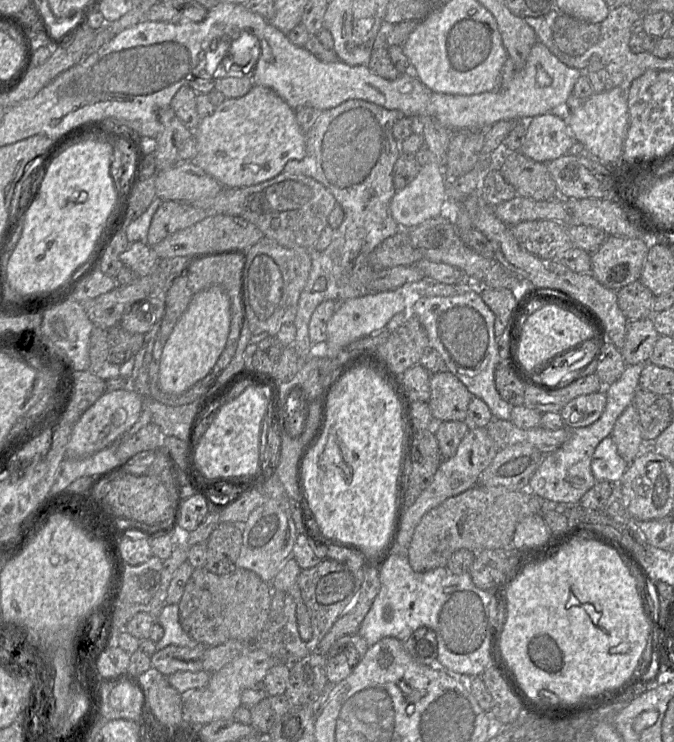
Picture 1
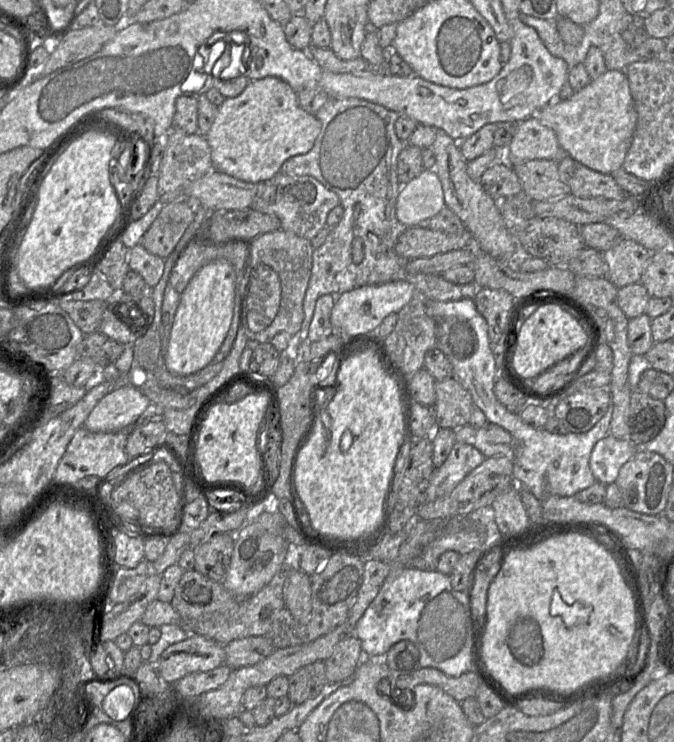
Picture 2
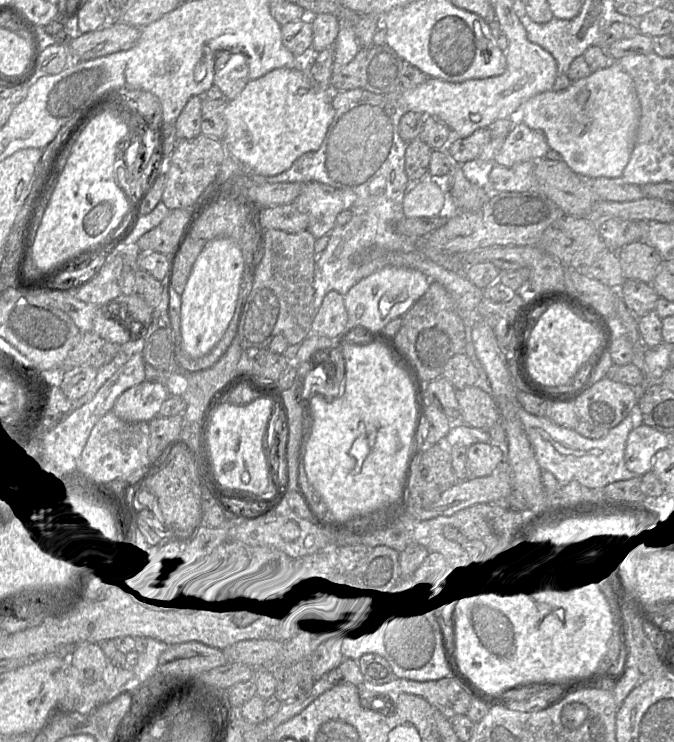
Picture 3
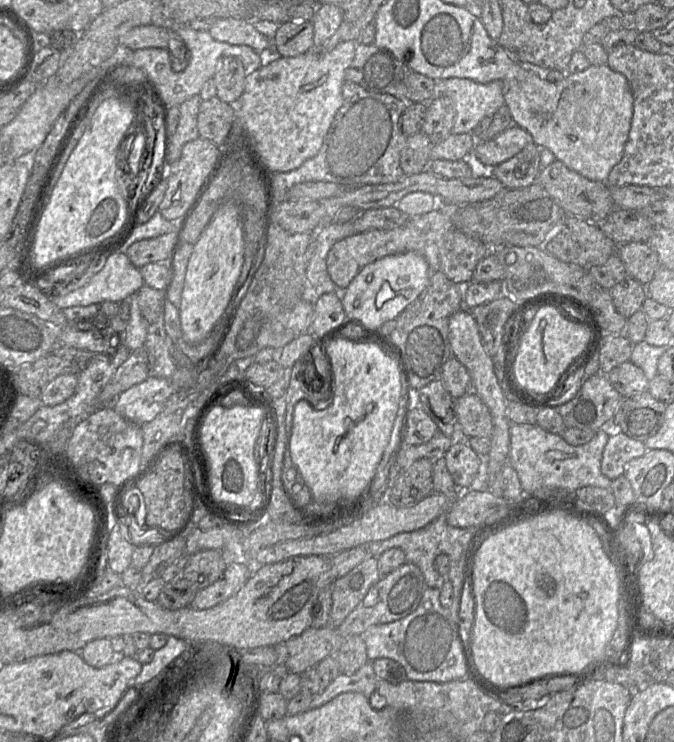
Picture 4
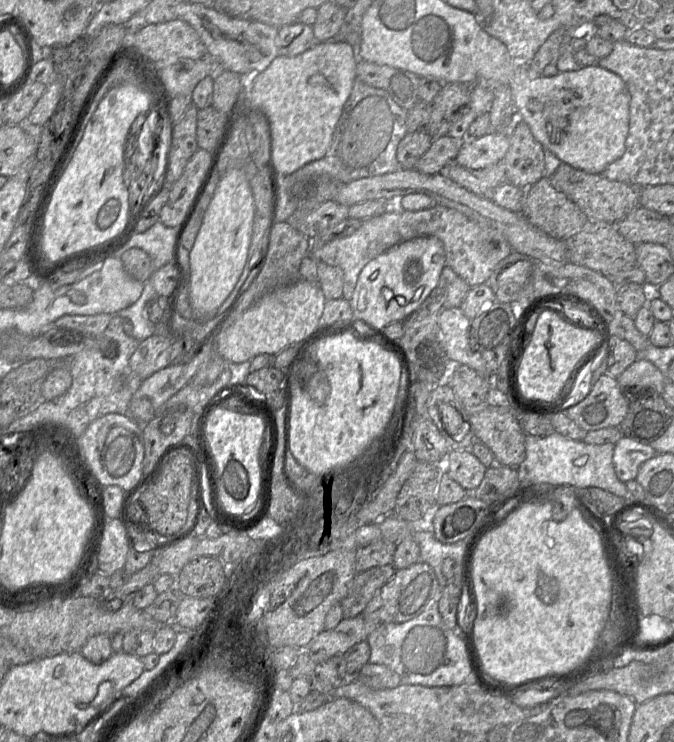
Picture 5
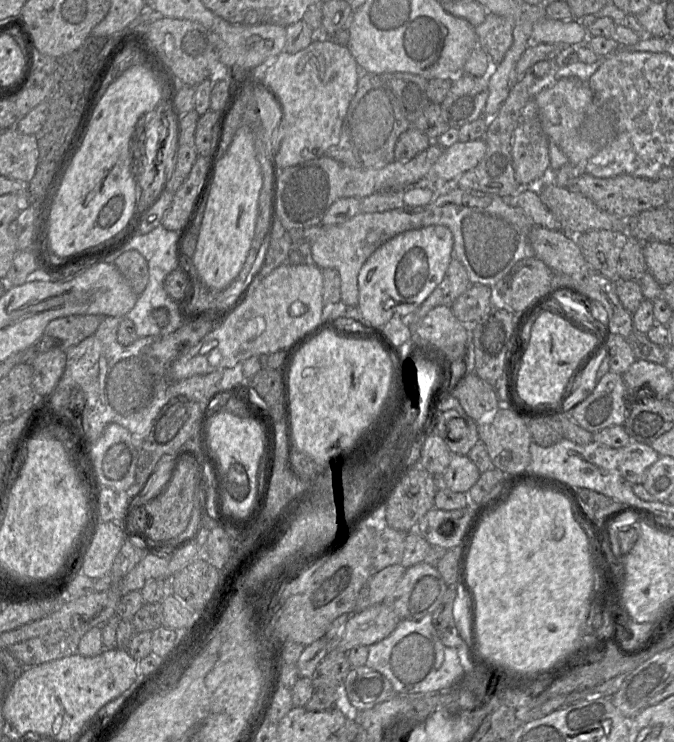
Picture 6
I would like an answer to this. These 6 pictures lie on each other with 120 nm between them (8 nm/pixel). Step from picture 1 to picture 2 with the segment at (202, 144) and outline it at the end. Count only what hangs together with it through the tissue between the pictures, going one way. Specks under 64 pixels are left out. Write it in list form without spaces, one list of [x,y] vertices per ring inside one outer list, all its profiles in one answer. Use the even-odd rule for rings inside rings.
[[[269,76],[250,81],[240,95],[226,98],[205,136],[215,170],[259,183],[271,180],[287,159],[309,152],[320,131],[320,121],[302,109],[297,91],[284,80]]]

